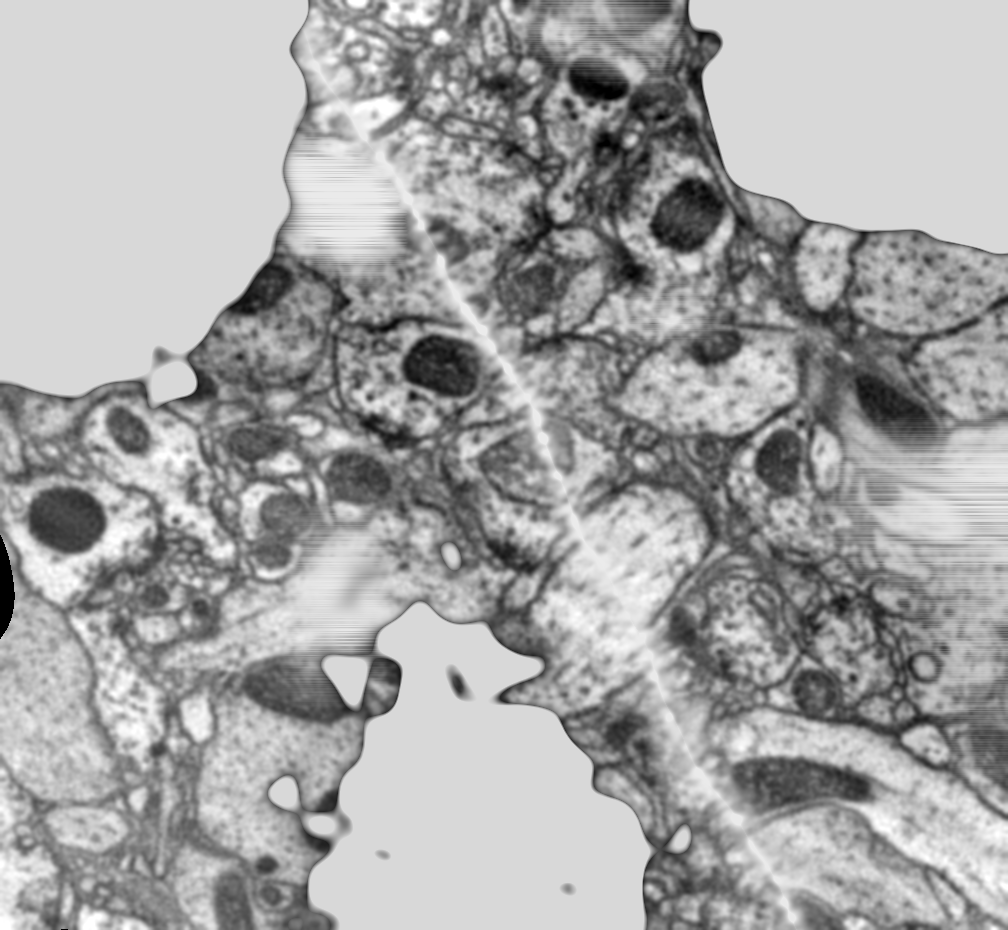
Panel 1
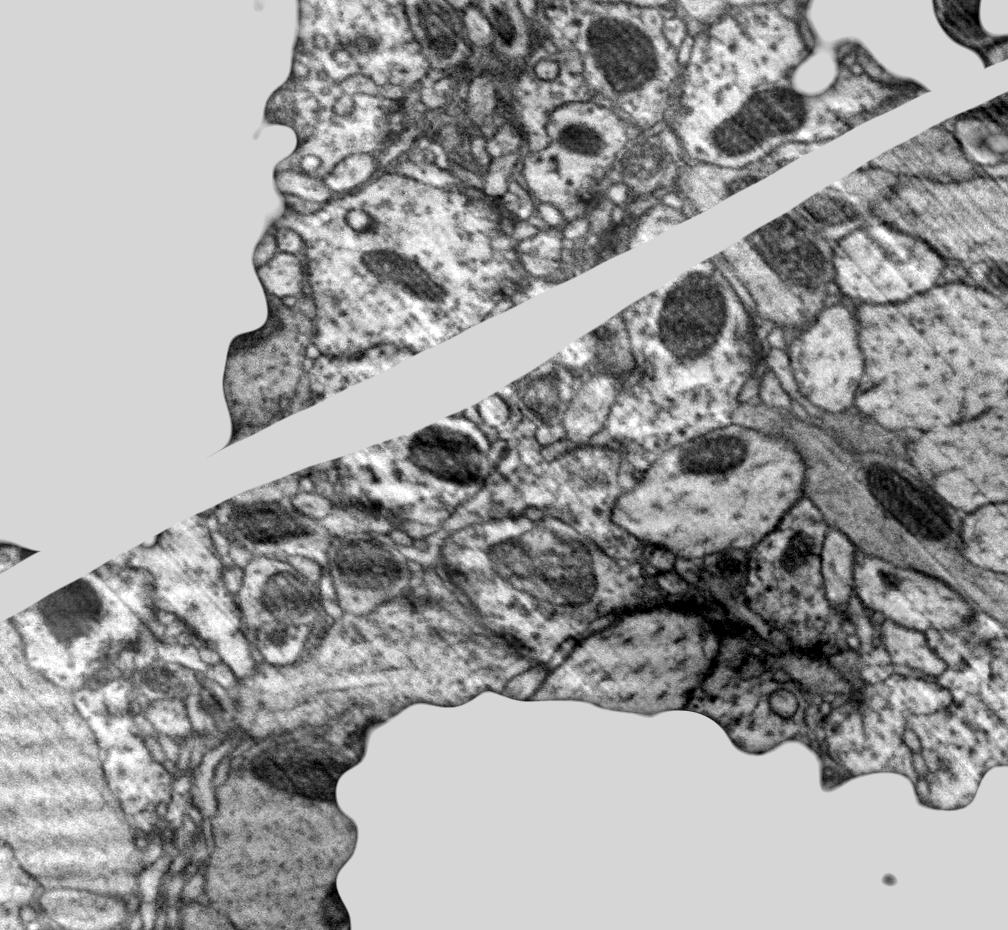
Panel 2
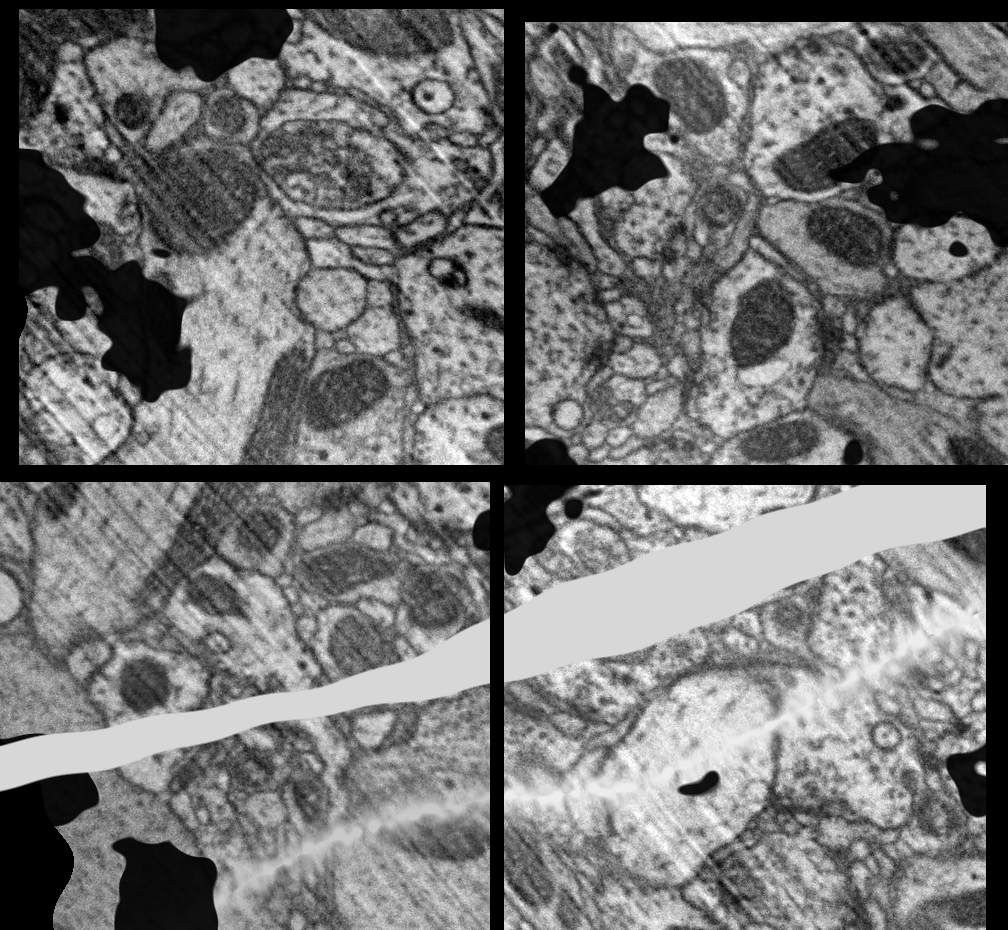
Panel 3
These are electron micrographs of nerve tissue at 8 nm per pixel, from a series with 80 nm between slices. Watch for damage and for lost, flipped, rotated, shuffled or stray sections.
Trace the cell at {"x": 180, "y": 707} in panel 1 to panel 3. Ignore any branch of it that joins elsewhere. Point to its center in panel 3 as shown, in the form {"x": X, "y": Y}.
{"x": 216, "y": 598}

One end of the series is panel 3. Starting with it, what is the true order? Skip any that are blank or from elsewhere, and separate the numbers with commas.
3, 2, 1

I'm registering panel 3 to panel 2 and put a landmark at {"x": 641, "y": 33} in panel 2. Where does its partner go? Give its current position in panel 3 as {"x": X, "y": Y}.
{"x": 707, "y": 73}

